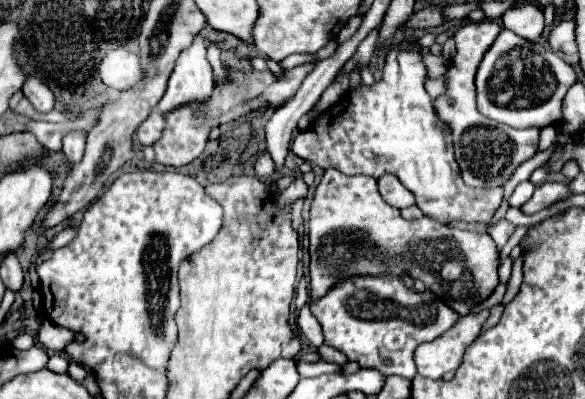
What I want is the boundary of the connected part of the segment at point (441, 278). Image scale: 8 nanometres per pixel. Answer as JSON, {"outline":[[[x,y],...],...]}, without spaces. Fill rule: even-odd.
{"outline":[[[328,169],[320,185],[316,187],[312,209],[310,209],[312,299],[322,297],[340,279],[346,279],[358,273],[360,275],[378,275],[384,271],[392,275],[412,273],[414,279],[420,277],[432,293],[442,297],[458,315],[464,317],[472,311],[472,307],[476,307],[480,301],[492,295],[492,291],[500,283],[498,267],[500,267],[500,251],[496,243],[490,239],[490,235],[452,229],[428,217],[406,221],[400,217],[398,209],[392,209],[392,205],[388,205],[380,197],[380,193],[376,193],[374,177],[364,177],[364,175],[348,177],[336,169]]]}

